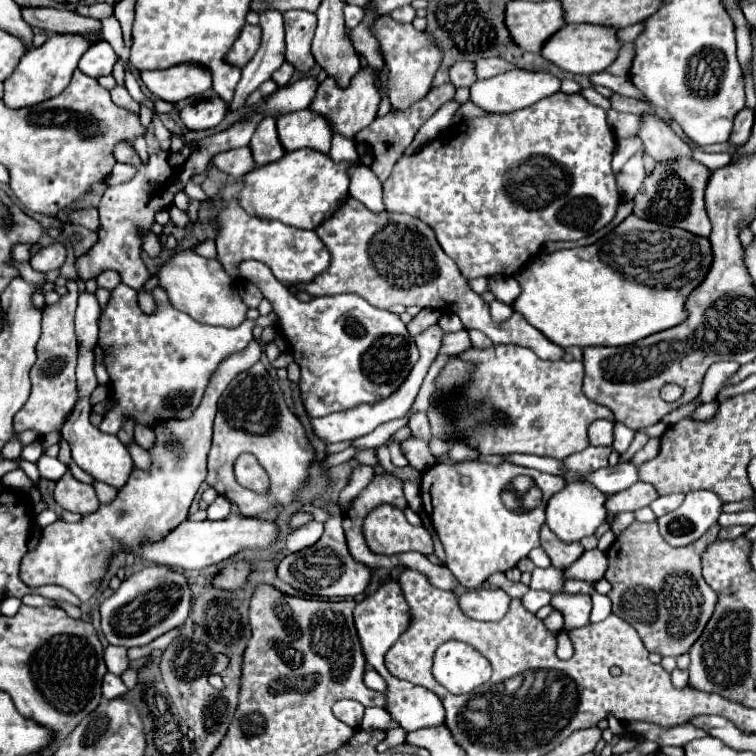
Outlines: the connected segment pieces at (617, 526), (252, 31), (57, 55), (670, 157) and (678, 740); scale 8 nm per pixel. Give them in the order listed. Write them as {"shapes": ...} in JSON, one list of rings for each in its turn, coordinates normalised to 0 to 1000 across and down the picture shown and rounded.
{"shapes":[[[[824,677],[817,680],[812,689],[808,692],[808,700],[813,708],[820,706],[827,701],[837,689],[840,688],[840,681],[837,677]]],[[[324,30],[316,52],[311,54],[311,60],[306,62],[306,67],[300,70],[300,81],[306,86],[321,89],[327,81],[335,78],[337,67],[343,65],[345,57],[345,36],[343,33],[329,33]]],[[[75,46],[65,49],[54,62],[46,62],[36,67],[22,86],[20,97],[7,107],[7,126],[4,136],[15,144],[25,142],[41,142],[46,136],[57,136],[78,123],[86,120],[86,115],[94,107],[94,97],[99,94],[104,75],[131,52],[131,46]]],[[[851,155],[851,168],[845,173],[853,202],[858,202],[869,216],[914,210],[914,197],[872,157]]],[[[829,956],[827,964],[832,970],[845,970],[853,978],[868,981],[873,988],[893,987],[906,988],[911,980],[933,975],[935,970],[930,964],[922,964],[914,956],[898,959],[898,962],[873,962],[862,956]]]]}

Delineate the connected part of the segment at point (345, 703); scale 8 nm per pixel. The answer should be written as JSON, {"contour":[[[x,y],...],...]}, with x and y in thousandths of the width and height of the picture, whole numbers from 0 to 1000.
{"contour":[[[454,925],[446,927],[440,933],[440,943],[443,948],[448,948],[456,959],[462,962],[475,962],[478,951],[480,951],[480,933],[475,927],[464,927],[464,925]]]}

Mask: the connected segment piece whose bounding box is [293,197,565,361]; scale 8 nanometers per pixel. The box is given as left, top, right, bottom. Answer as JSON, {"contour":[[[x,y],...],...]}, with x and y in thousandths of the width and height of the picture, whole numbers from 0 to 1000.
{"contour":[[[459,261],[456,269],[430,290],[417,308],[438,332],[438,353],[419,364],[411,374],[393,374],[388,382],[411,390],[448,390],[472,388],[501,409],[515,409],[525,401],[541,406],[573,406],[581,411],[599,411],[610,419],[615,435],[631,435],[642,440],[652,454],[679,454],[702,462],[713,475],[739,478],[747,464],[729,454],[716,438],[702,433],[687,414],[679,414],[673,425],[655,430],[647,417],[647,403],[620,382],[618,369],[607,361],[599,343],[594,343],[578,321],[567,298],[528,282],[491,282],[480,269]]]}

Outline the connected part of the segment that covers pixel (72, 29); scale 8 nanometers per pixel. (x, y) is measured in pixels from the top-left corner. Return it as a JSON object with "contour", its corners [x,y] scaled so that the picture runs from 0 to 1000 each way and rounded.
{"contour":[[[28,9],[30,25],[41,36],[70,44],[134,44],[134,30],[120,22],[107,22],[97,15],[70,9]]]}

